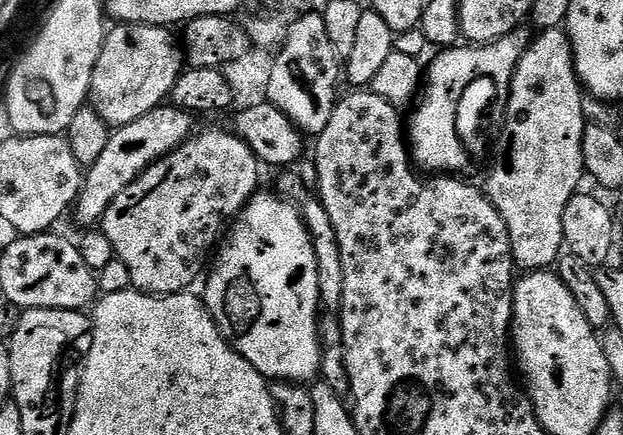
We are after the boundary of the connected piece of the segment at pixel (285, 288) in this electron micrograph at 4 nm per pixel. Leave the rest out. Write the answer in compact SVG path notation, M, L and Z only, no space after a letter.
M273 190L254 192L236 220L228 225L208 276L204 281L203 299L209 313L229 345L247 358L261 376L270 382L302 386L318 379L321 371L319 313L323 308L319 294L319 262L315 262L315 246L311 246L311 234L305 220L294 204Z

